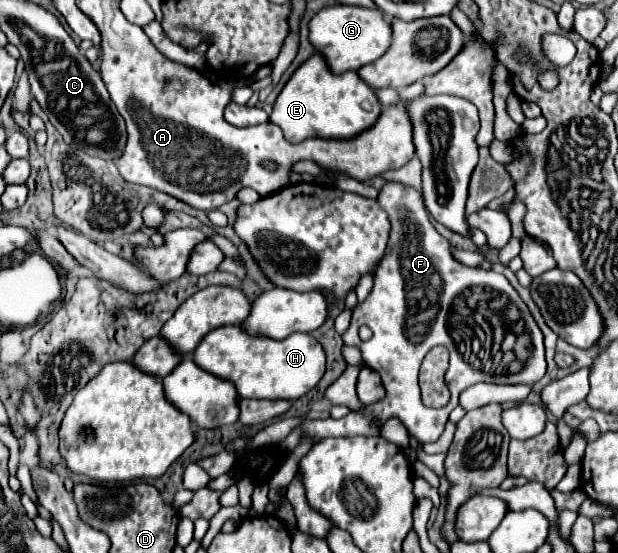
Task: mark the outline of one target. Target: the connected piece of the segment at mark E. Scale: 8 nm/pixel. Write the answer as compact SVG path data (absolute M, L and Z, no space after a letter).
M314 52L290 76L274 102L270 122L278 124L290 142L300 142L312 136L320 138L352 138L364 128L370 128L382 112L374 90L362 82L356 72L334 74L320 52Z

